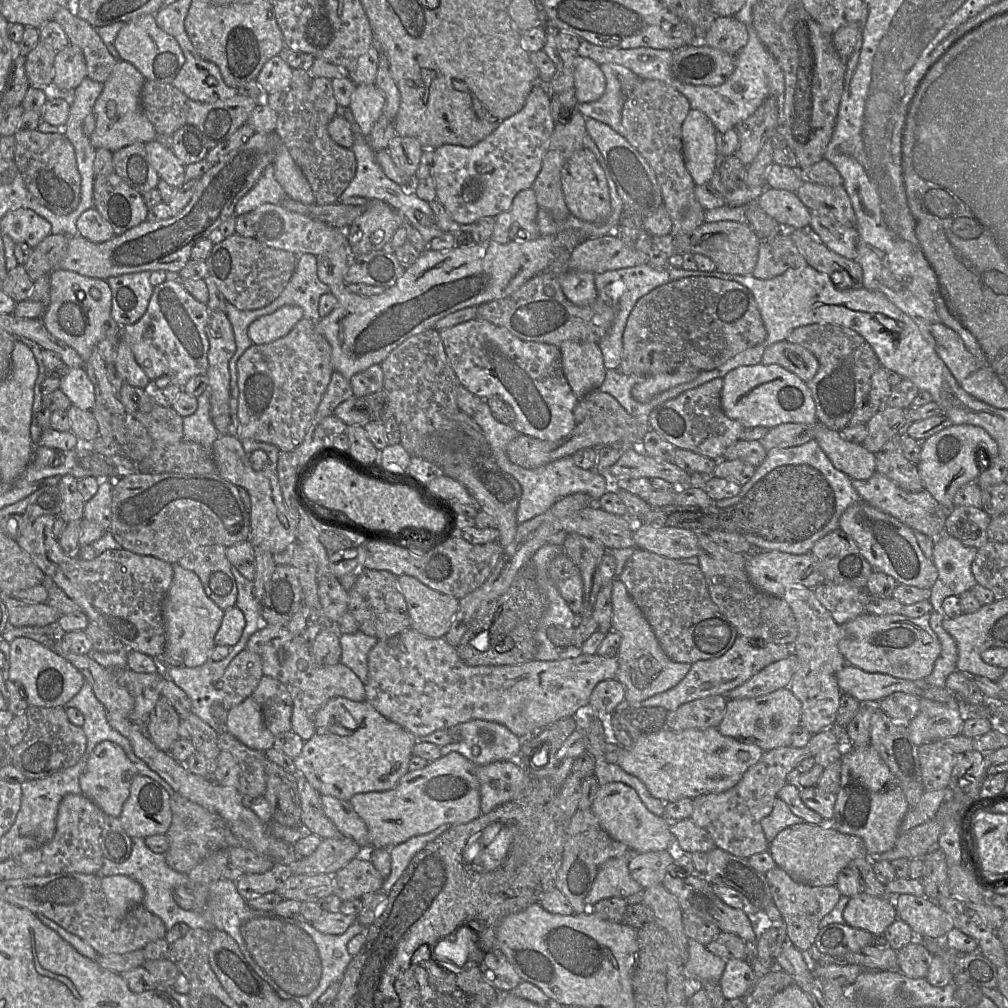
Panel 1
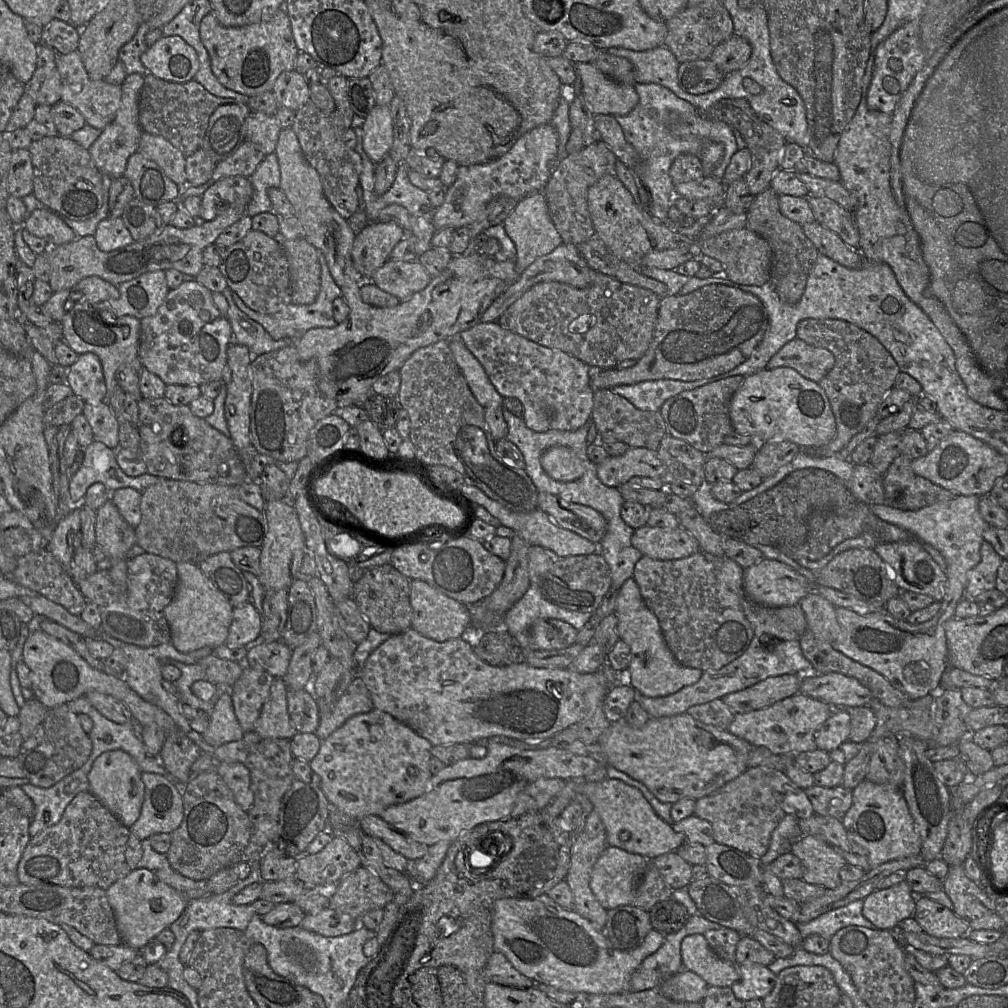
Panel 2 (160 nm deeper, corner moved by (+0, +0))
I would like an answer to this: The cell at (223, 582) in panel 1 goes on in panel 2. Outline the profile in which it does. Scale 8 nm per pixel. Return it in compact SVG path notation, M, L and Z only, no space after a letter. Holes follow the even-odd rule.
M228 551L208 556L198 567L233 608L250 603L251 585Z

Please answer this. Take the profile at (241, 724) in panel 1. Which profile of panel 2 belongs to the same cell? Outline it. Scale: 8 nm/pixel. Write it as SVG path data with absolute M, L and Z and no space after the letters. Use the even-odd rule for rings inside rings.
M275 678L268 700L255 722L254 731L263 738L291 740L298 732L293 727L287 708L287 687L283 678Z

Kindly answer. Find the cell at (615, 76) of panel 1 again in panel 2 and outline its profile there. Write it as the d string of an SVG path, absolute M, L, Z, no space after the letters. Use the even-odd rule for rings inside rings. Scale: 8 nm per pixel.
M636 82L633 86L639 96L638 104L628 114L615 117L622 127L627 142L641 158L635 173L641 177L650 192L648 212L655 220L666 223L672 231L689 238L696 238L712 216L701 217L688 227L683 227L669 219L668 211L676 197L675 185L669 174L670 167L681 154L698 157L705 144L720 143L723 146L723 156L711 177L721 181L732 156L738 150L734 128L724 122L706 118L693 105L659 84Z

